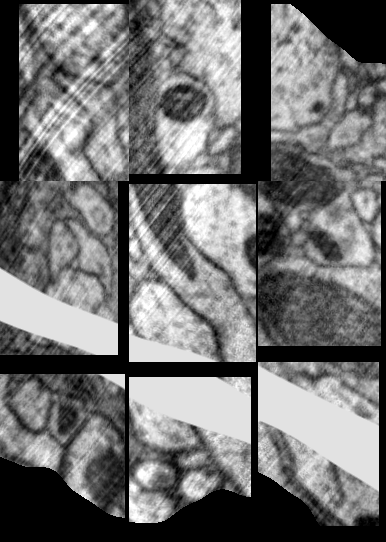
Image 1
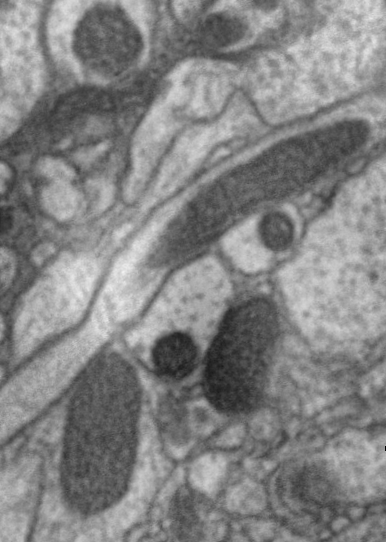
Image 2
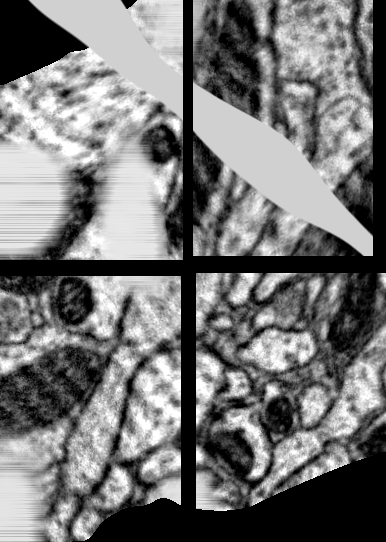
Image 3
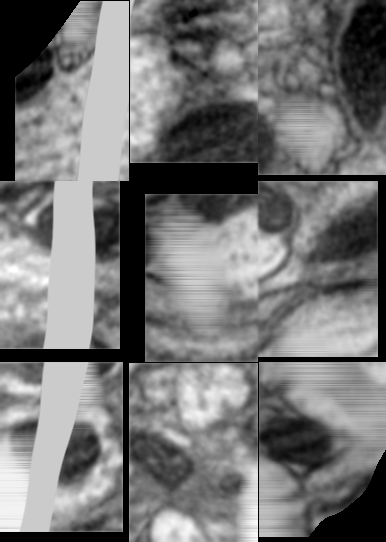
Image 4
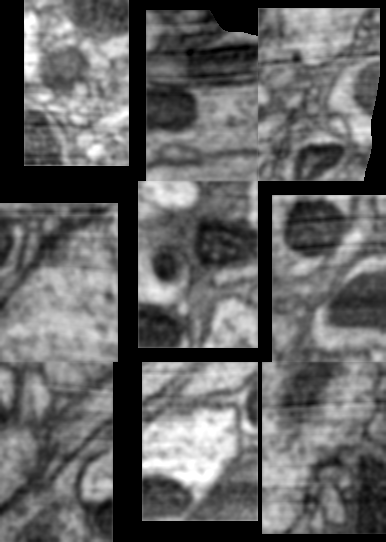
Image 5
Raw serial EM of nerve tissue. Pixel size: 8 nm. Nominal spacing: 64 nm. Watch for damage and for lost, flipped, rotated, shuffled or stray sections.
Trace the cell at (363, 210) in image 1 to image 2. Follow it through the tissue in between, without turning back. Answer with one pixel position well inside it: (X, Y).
(236, 433)

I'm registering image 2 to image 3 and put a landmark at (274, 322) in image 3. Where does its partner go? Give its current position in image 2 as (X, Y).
(99, 189)

